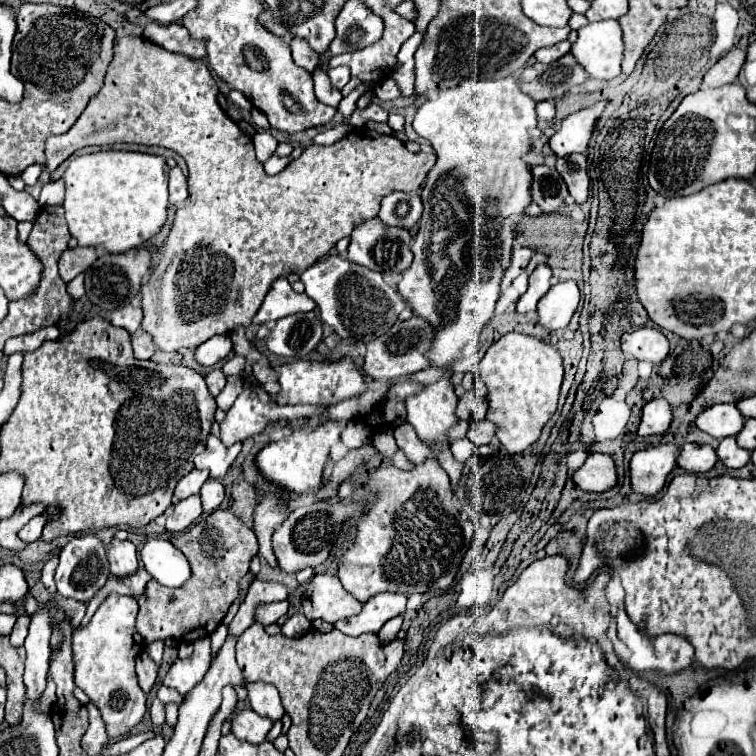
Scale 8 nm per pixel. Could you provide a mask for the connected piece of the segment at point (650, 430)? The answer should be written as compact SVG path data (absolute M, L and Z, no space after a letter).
M654 398L654 400L646 402L642 408L642 420L638 426L638 436L662 434L668 430L670 422L672 422L670 404L664 398Z

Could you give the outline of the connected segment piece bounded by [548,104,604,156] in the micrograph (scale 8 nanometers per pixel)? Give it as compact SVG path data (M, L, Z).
M596 104L592 108L584 108L580 112L570 114L568 118L564 118L560 122L560 128L554 132L554 136L548 142L550 150L556 156L570 156L574 152L586 154L588 142L592 138L596 120L602 114L602 110L604 110L604 106Z

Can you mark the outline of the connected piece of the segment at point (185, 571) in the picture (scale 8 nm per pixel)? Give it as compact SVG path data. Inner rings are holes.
M162 538L148 540L140 548L140 562L154 580L168 588L178 588L190 578L190 566L186 562L186 556Z

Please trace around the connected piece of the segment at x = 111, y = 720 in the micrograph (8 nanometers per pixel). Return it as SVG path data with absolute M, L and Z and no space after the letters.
M110 594L98 606L96 614L86 626L72 630L72 662L76 686L100 710L108 736L120 736L132 730L146 712L146 694L138 686L134 660L144 650L144 638L138 634L134 622L138 604L130 596Z

